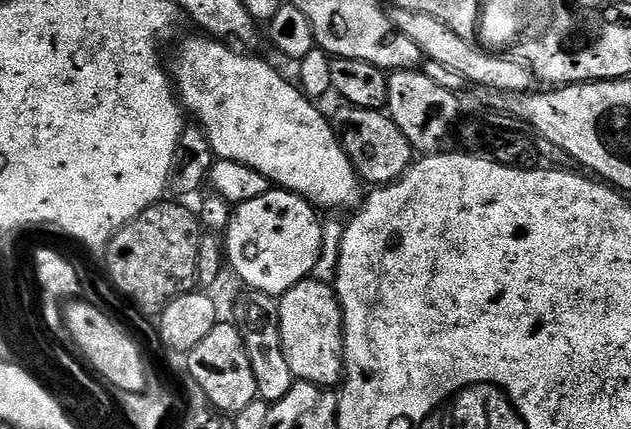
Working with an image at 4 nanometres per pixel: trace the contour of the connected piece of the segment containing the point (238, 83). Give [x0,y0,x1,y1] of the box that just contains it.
[169,34,361,209]

